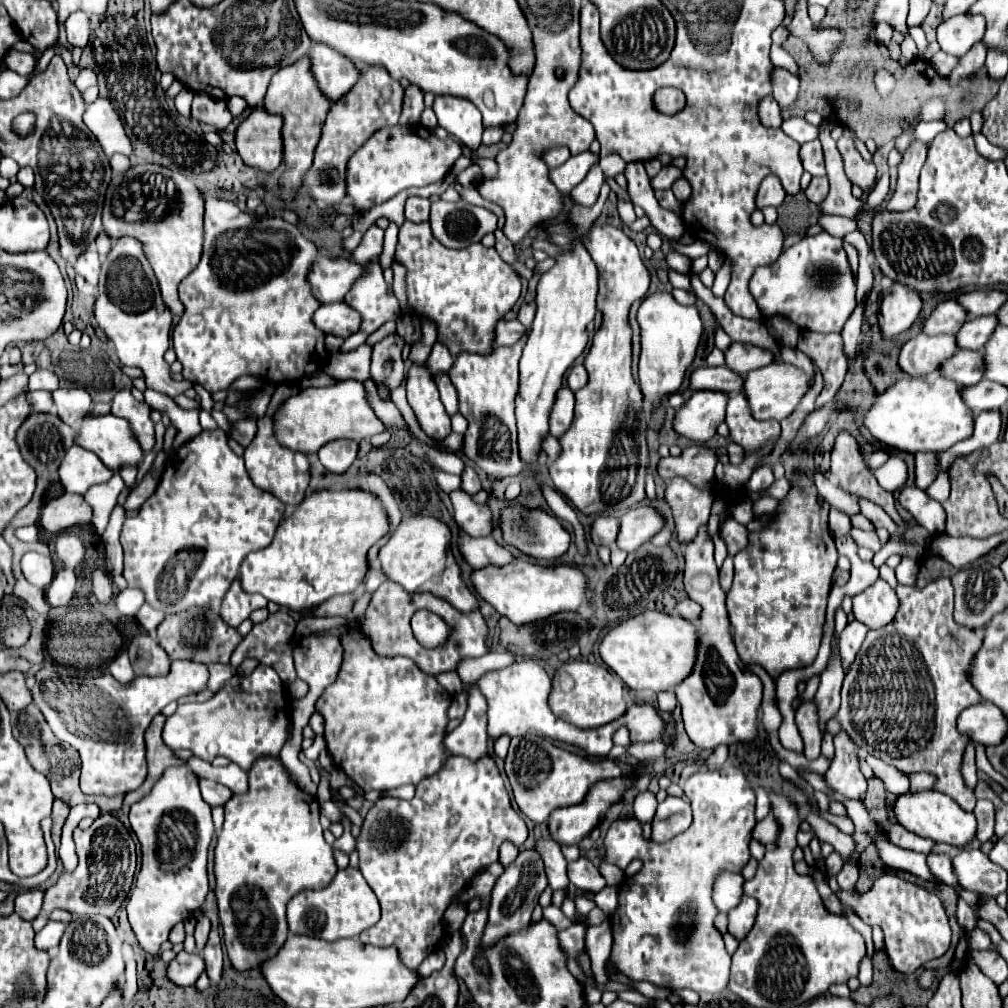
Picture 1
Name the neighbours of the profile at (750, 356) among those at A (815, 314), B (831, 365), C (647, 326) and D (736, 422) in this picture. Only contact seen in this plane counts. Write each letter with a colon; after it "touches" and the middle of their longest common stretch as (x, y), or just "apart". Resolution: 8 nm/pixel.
A: apart
B: apart
C: apart
D: apart

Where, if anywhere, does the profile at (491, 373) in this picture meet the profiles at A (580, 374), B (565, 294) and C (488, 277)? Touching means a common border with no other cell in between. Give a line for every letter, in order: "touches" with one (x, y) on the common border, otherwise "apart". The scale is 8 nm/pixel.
A: apart
B: touches (514, 404)
C: touches (475, 352)

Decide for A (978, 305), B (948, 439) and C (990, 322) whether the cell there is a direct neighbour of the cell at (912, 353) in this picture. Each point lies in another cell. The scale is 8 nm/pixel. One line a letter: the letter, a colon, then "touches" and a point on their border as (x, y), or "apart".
A: apart
B: touches (921, 377)
C: touches (957, 341)

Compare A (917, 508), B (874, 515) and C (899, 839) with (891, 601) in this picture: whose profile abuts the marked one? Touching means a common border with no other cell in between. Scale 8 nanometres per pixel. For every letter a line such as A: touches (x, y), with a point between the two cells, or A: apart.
A: apart
B: apart
C: apart

